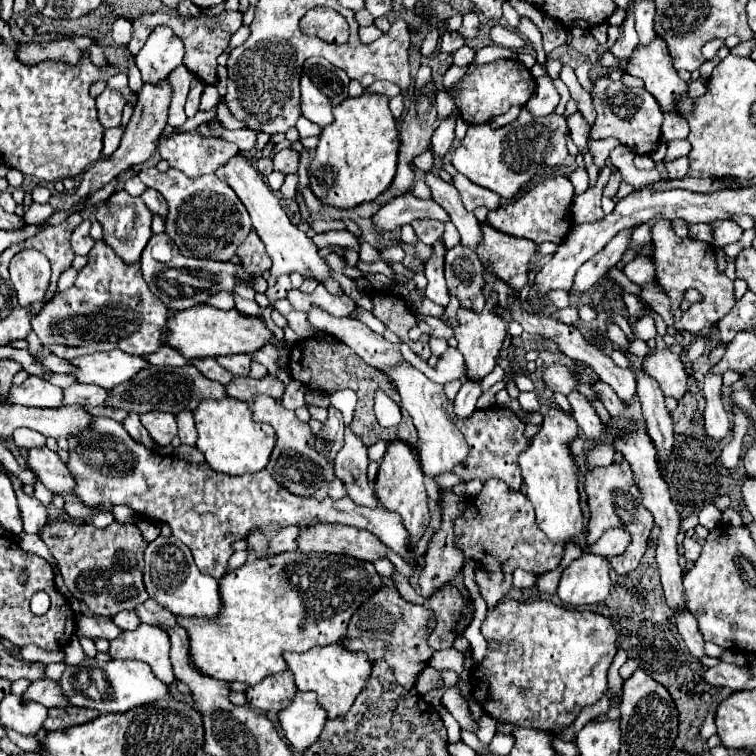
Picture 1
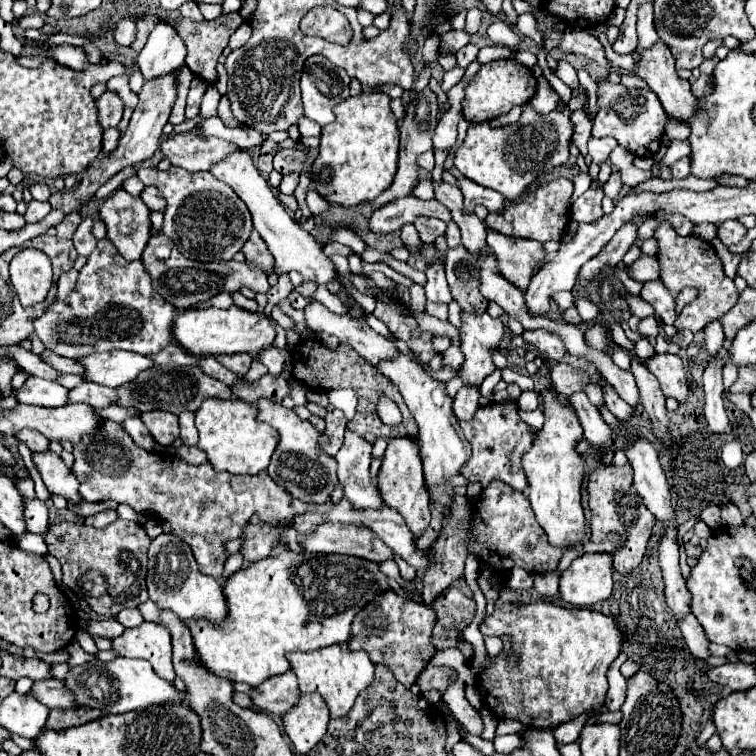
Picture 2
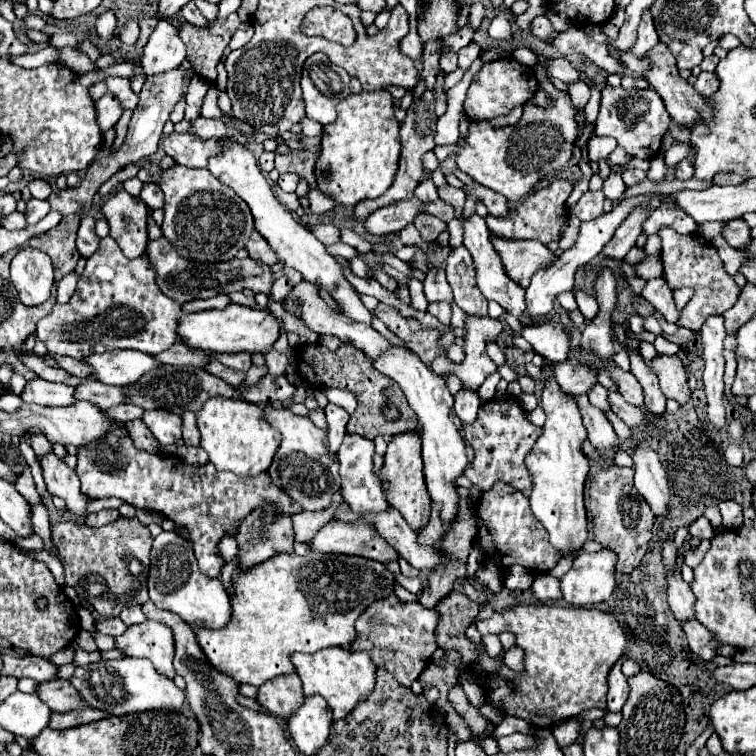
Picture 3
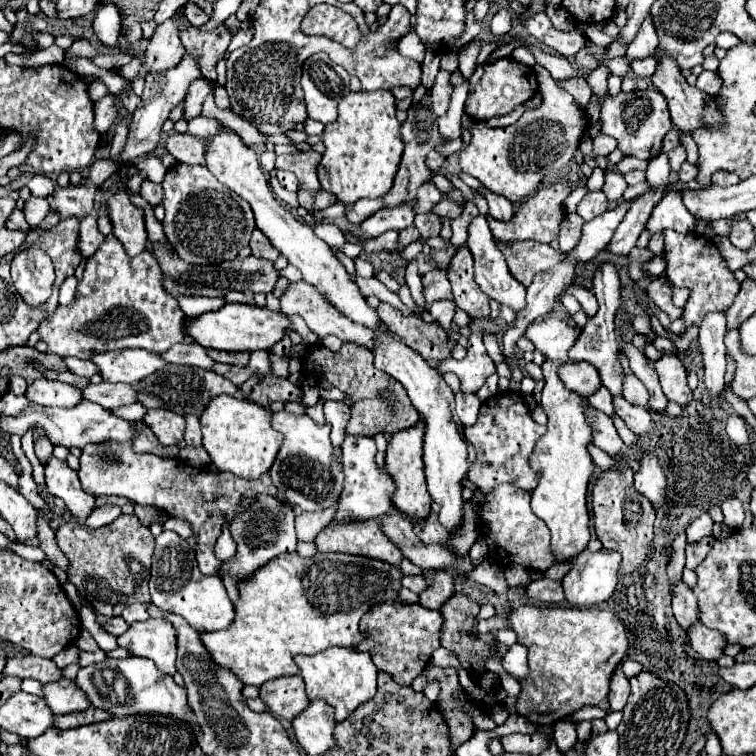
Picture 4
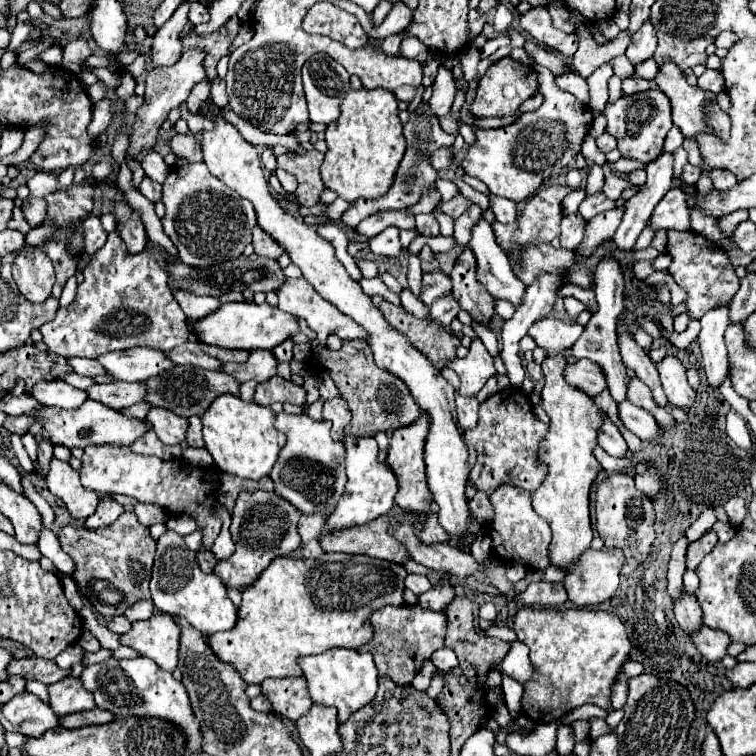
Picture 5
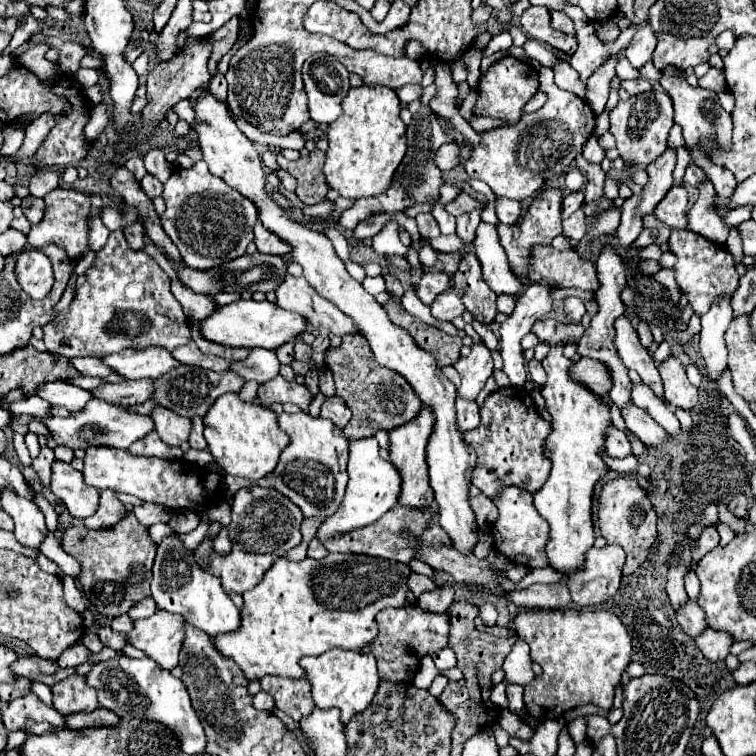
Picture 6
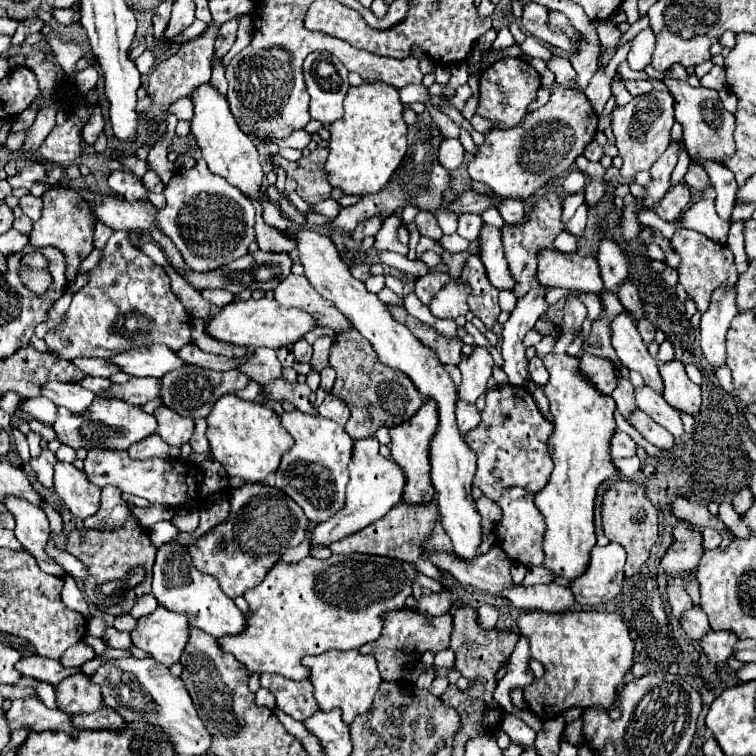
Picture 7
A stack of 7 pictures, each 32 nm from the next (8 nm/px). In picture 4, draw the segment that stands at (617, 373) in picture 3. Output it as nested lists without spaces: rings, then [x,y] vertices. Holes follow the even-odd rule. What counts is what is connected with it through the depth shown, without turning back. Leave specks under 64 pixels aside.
[[[624,374],[624,378],[622,378],[622,396],[624,396],[624,400],[628,400],[634,406],[642,406],[642,408],[650,410],[646,388],[642,386],[642,382],[638,382],[638,378],[634,374]]]

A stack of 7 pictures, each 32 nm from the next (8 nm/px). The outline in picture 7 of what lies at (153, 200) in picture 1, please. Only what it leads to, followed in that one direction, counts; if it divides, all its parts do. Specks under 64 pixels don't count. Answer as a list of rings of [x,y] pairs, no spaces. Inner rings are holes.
[[[148,170],[148,172],[144,174],[142,184],[146,186],[146,190],[148,190],[148,192],[162,192],[162,190],[164,190],[162,180],[160,180],[160,178],[158,178],[158,174],[154,174],[152,170]]]

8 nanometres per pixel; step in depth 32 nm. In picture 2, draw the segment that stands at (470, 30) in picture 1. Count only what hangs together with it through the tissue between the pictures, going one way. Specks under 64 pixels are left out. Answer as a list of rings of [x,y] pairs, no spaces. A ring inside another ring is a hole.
[[[472,8],[466,14],[466,24],[464,24],[464,32],[466,34],[476,34],[480,28],[480,20],[482,20],[482,10],[480,8]]]

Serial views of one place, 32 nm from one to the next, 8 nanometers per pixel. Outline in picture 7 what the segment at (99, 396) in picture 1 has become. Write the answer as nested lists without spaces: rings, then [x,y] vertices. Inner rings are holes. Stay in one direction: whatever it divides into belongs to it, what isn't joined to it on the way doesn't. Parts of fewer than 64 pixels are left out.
[[[132,378],[126,384],[114,384],[106,390],[106,398],[110,400],[124,400],[136,406],[146,404],[148,400],[158,398],[160,380],[156,378]]]

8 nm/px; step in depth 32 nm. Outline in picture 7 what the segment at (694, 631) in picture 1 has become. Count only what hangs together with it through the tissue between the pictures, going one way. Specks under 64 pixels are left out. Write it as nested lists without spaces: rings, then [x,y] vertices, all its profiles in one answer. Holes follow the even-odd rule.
[[[710,630],[710,634],[706,634],[698,640],[698,644],[702,646],[702,650],[710,662],[726,662],[726,658],[732,654],[732,648],[736,642],[738,642],[738,638],[726,630],[724,632]]]

